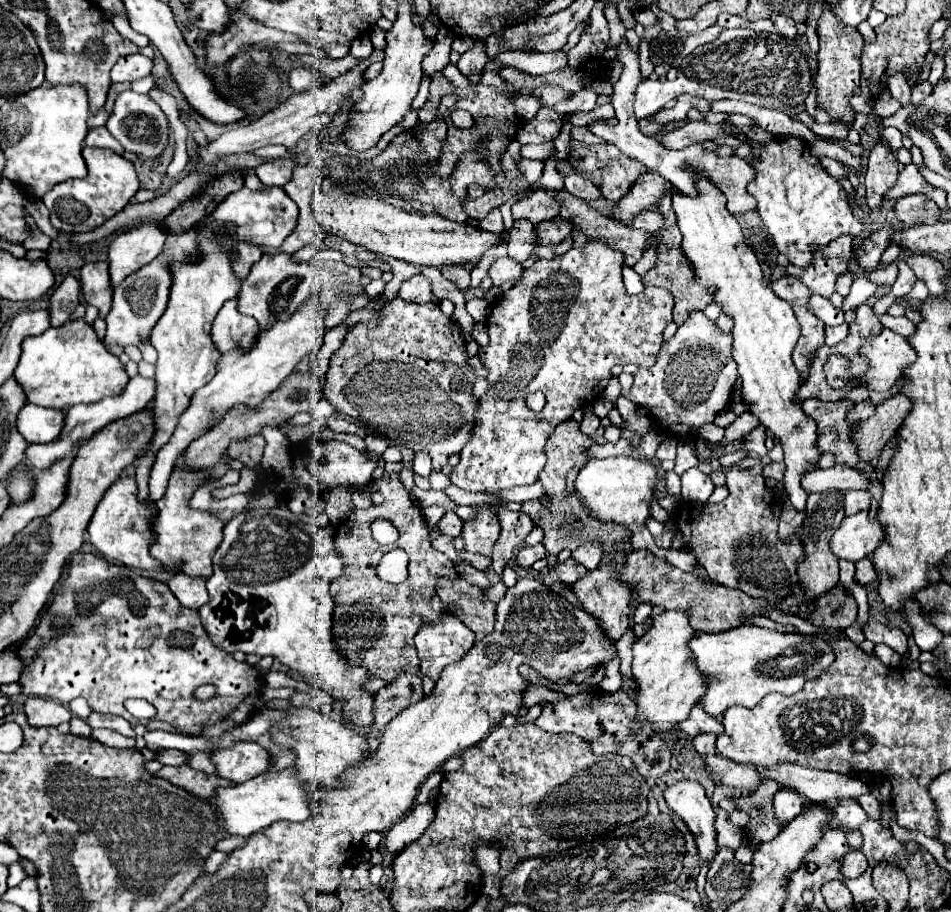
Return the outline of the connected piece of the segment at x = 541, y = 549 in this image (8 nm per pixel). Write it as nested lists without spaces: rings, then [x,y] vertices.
[[[537,544],[537,546],[525,546],[525,548],[521,548],[521,550],[517,552],[515,560],[517,560],[517,564],[519,564],[521,568],[531,568],[537,560],[541,560],[541,558],[545,558],[545,556],[547,556],[545,546],[543,546],[543,544]]]

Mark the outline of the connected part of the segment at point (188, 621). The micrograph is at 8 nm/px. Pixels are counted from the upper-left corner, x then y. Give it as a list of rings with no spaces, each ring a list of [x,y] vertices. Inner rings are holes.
[[[75,554],[69,566],[67,580],[57,588],[37,626],[19,646],[17,654],[25,662],[25,670],[19,678],[23,694],[43,696],[59,704],[69,704],[73,698],[83,696],[91,710],[117,714],[129,722],[131,714],[125,710],[123,702],[127,698],[145,698],[157,708],[155,720],[171,724],[183,736],[203,736],[213,740],[221,740],[225,732],[251,720],[251,714],[261,700],[263,674],[255,666],[237,662],[231,654],[213,646],[209,634],[205,634],[205,628],[201,626],[197,610],[181,606],[165,582],[145,578],[93,554]],[[203,684],[217,686],[217,696],[209,702],[193,698],[195,688]]]

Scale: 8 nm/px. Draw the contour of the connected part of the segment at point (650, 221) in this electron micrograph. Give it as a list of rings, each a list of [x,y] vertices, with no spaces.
[[[647,210],[635,218],[633,228],[641,228],[641,230],[647,230],[653,234],[653,232],[665,228],[665,216],[659,210]]]

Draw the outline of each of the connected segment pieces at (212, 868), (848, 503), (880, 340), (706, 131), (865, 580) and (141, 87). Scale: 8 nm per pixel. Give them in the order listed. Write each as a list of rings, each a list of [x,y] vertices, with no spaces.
[[[213,852],[213,854],[207,858],[207,862],[205,862],[205,872],[209,872],[209,874],[217,872],[219,866],[221,866],[227,858],[229,858],[227,852]]]
[[[851,490],[845,494],[845,514],[857,514],[861,510],[869,510],[871,506],[871,494],[865,490]]]
[[[883,328],[881,334],[861,348],[861,354],[869,358],[869,370],[863,376],[863,386],[875,392],[889,390],[901,376],[903,368],[915,358],[915,350],[907,338]]]
[[[695,120],[695,122],[689,122],[687,126],[675,130],[675,132],[669,132],[665,134],[659,142],[665,144],[667,148],[673,148],[673,150],[681,150],[685,146],[691,146],[691,144],[701,144],[705,140],[711,140],[711,138],[727,138],[725,134],[725,124],[707,124],[707,122],[701,122],[701,120]]]
[[[863,558],[863,560],[859,560],[857,564],[855,564],[855,582],[859,582],[859,584],[869,584],[869,582],[873,582],[877,578],[877,570],[875,570],[875,566],[871,564],[871,560],[869,558]]]
[[[151,75],[131,83],[131,90],[139,94],[148,94],[154,87],[154,79]]]

